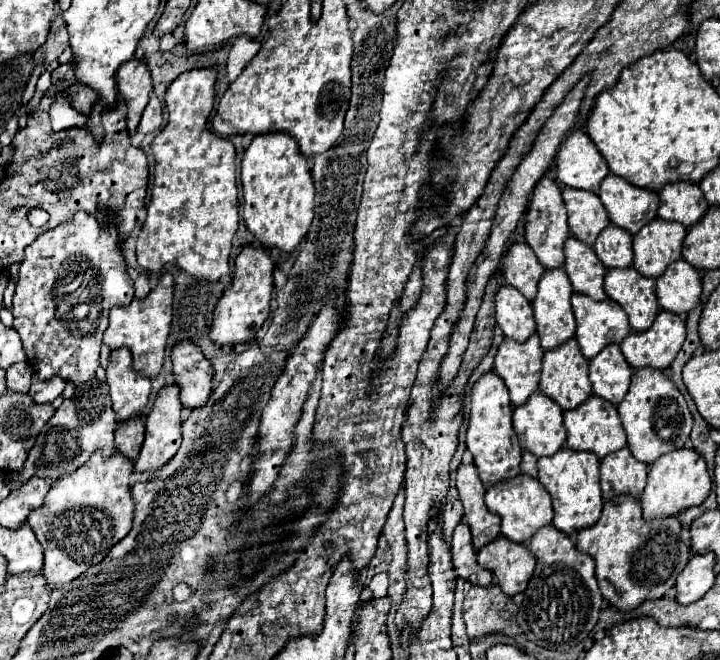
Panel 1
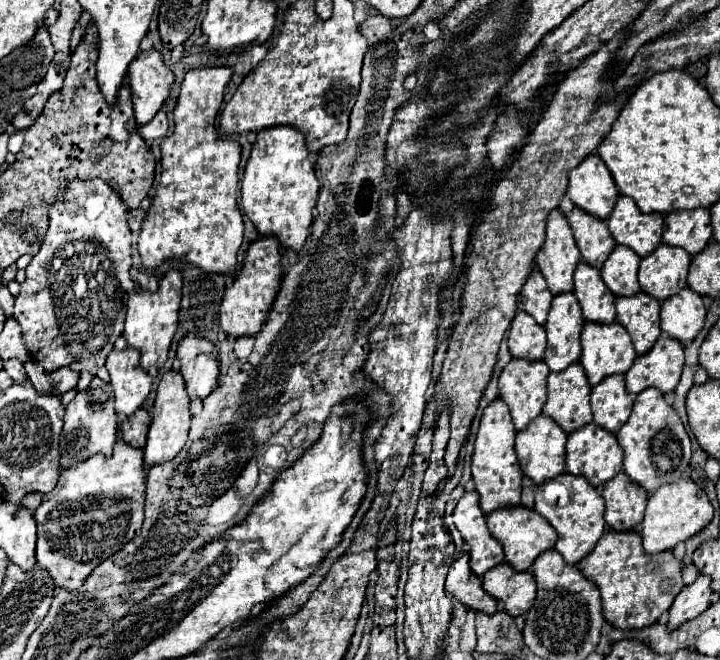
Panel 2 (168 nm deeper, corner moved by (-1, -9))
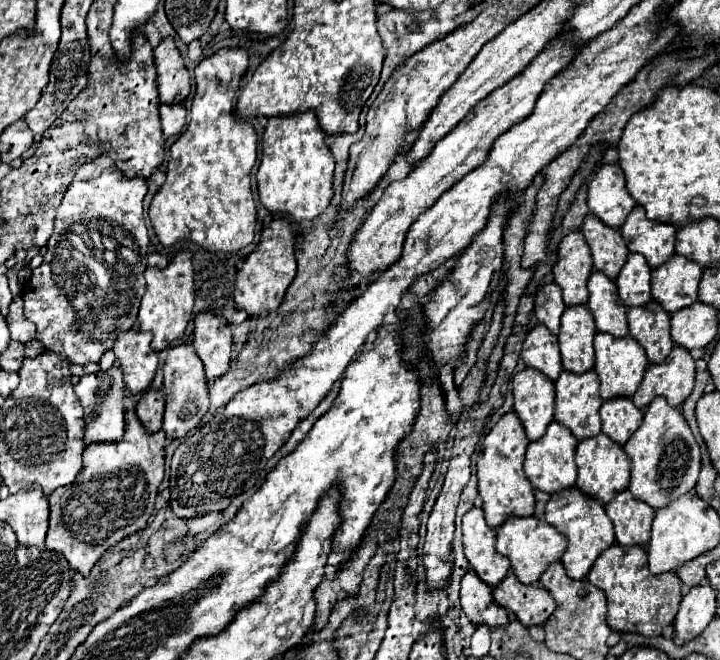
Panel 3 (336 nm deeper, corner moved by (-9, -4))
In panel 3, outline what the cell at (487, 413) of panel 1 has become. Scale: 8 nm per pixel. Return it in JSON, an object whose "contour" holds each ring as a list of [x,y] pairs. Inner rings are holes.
{"contour":[[[514,412],[504,414],[500,418],[500,422],[496,422],[496,426],[488,432],[488,436],[482,442],[484,452],[476,464],[476,468],[478,468],[478,494],[482,496],[484,516],[486,516],[486,522],[492,530],[502,526],[502,522],[506,522],[512,516],[526,518],[526,516],[534,514],[534,488],[528,482],[526,474],[522,472],[524,454],[526,454],[528,444],[530,444],[530,440],[526,438],[524,428]]]}

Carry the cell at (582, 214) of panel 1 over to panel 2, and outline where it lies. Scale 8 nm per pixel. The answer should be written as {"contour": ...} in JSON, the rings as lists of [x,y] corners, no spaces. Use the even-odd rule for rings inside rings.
{"contour":[[[574,207],[572,213],[568,215],[568,223],[572,227],[572,233],[574,233],[574,239],[580,249],[582,259],[600,269],[606,255],[616,245],[614,237],[608,231],[606,221]]]}

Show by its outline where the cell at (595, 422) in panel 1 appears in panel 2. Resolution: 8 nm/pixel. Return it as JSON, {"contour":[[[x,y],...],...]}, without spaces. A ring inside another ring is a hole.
{"contour":[[[588,423],[576,431],[572,431],[568,435],[568,443],[566,443],[566,471],[574,473],[574,475],[584,475],[588,477],[588,481],[598,487],[604,481],[612,479],[614,473],[622,471],[622,457],[624,451],[616,439],[614,433],[606,431],[604,427],[596,425],[596,423]]]}

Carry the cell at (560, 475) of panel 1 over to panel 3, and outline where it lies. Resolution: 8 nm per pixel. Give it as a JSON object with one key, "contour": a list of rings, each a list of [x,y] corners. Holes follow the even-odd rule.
{"contour":[[[578,488],[568,490],[566,500],[568,500],[566,506],[558,506],[556,500],[550,500],[546,504],[546,522],[550,522],[568,540],[568,550],[562,556],[562,564],[564,564],[568,578],[584,580],[588,576],[594,560],[606,548],[610,548],[614,544],[614,528],[610,526],[610,518],[606,518],[604,506],[598,500],[590,500],[588,496],[582,496],[582,492]]]}

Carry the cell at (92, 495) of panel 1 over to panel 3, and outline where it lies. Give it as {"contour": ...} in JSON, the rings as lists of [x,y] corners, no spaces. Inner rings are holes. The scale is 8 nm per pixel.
{"contour":[[[136,410],[126,412],[126,432],[120,442],[92,442],[84,450],[84,468],[70,486],[50,494],[50,528],[46,548],[60,552],[72,570],[90,574],[100,556],[122,538],[146,528],[154,498],[164,478],[164,430],[146,432]]]}

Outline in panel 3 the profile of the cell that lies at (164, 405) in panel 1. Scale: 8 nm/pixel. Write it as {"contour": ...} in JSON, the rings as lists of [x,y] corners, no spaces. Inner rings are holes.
{"contour":[[[180,344],[170,348],[164,364],[164,394],[166,394],[166,412],[164,412],[164,430],[170,440],[186,436],[192,428],[200,426],[202,418],[210,408],[208,398],[208,380],[204,376],[204,366],[190,344]]]}

